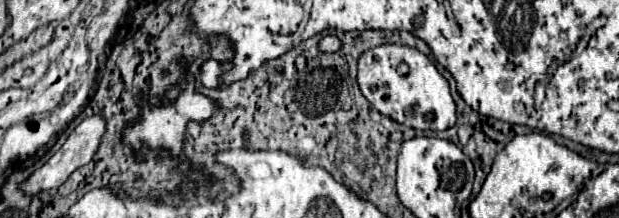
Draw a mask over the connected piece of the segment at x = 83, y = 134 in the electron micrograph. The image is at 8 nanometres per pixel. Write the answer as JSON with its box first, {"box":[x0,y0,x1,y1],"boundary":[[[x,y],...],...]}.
{"box":[23,115,105,195],"boundary":[[[99,115],[83,119],[67,137],[63,147],[23,183],[23,191],[35,195],[47,189],[57,189],[73,171],[95,157],[103,135],[105,129],[99,129]]]}

